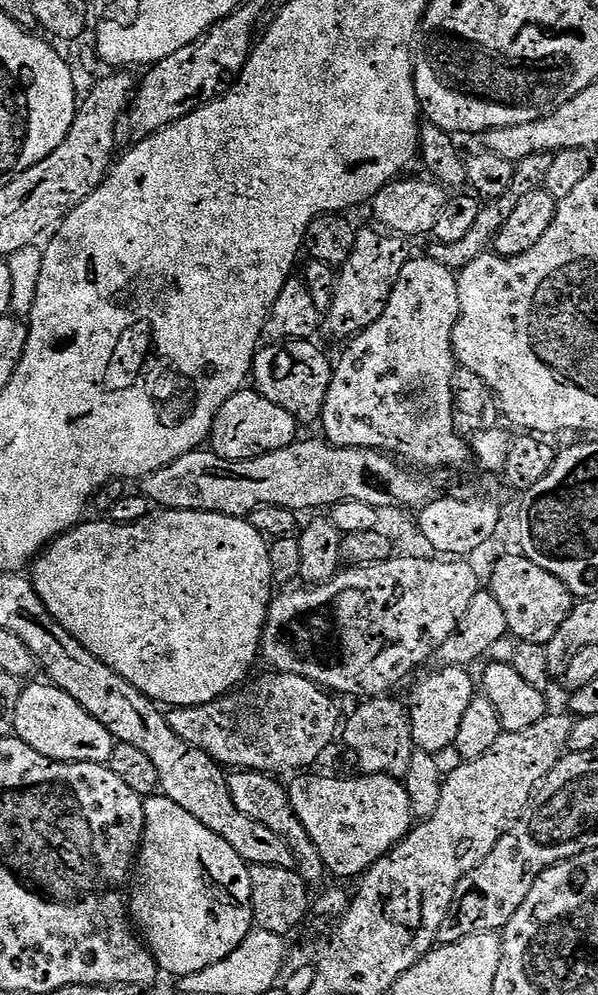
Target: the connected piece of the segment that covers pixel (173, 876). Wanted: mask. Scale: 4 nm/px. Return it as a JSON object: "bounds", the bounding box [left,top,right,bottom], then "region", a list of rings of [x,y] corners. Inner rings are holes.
{"bounds":[130,794,254,978],"region":[[[163,794],[147,797],[144,800],[144,838],[140,841],[140,851],[130,876],[130,919],[144,943],[147,944],[148,951],[156,959],[157,969],[161,973],[169,972],[173,978],[179,978],[198,974],[198,970],[206,970],[206,966],[214,966],[214,962],[222,962],[222,958],[234,954],[234,950],[238,950],[238,946],[242,946],[244,939],[254,931],[252,906],[250,865],[236,853],[234,846],[218,838],[214,830],[206,830],[206,826],[202,826],[202,822],[198,822],[194,814],[186,814],[186,810],[182,810],[182,806],[178,806],[178,802],[174,802],[170,797]]]}

